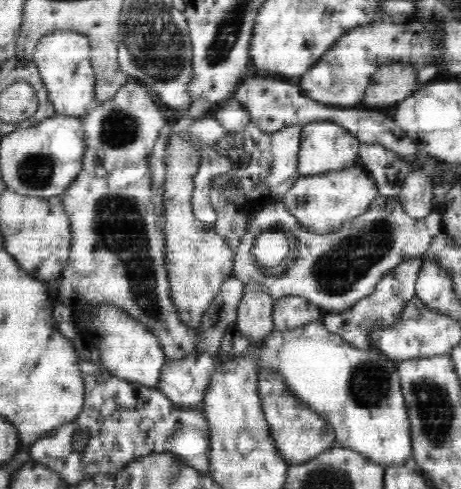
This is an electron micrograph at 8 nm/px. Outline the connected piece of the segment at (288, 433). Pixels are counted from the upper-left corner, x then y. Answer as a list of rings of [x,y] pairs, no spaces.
[[[260,370],[258,378],[262,410],[265,418],[269,420],[270,432],[276,441],[276,446],[280,449],[280,453],[284,454],[289,466],[306,462],[334,446],[334,428],[316,411],[302,406],[302,403],[298,402],[298,399],[286,389],[286,383],[282,381],[282,377],[275,376],[267,370]]]

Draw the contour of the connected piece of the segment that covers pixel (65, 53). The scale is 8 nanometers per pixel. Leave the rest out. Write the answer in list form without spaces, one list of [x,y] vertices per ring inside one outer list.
[[[59,30],[47,34],[38,41],[32,62],[38,67],[39,76],[49,94],[49,99],[56,115],[81,116],[96,103],[96,78],[91,63],[92,48],[88,37],[78,31]]]

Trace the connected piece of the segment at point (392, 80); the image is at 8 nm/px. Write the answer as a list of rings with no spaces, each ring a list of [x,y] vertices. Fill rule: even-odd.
[[[392,64],[384,68],[378,67],[371,75],[370,84],[360,105],[366,109],[384,111],[385,106],[400,102],[416,89],[416,72],[412,66]]]

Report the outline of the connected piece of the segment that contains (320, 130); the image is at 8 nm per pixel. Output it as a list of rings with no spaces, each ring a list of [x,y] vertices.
[[[322,120],[305,123],[301,130],[301,147],[295,172],[298,176],[312,176],[357,166],[360,146],[357,137],[337,122]]]

